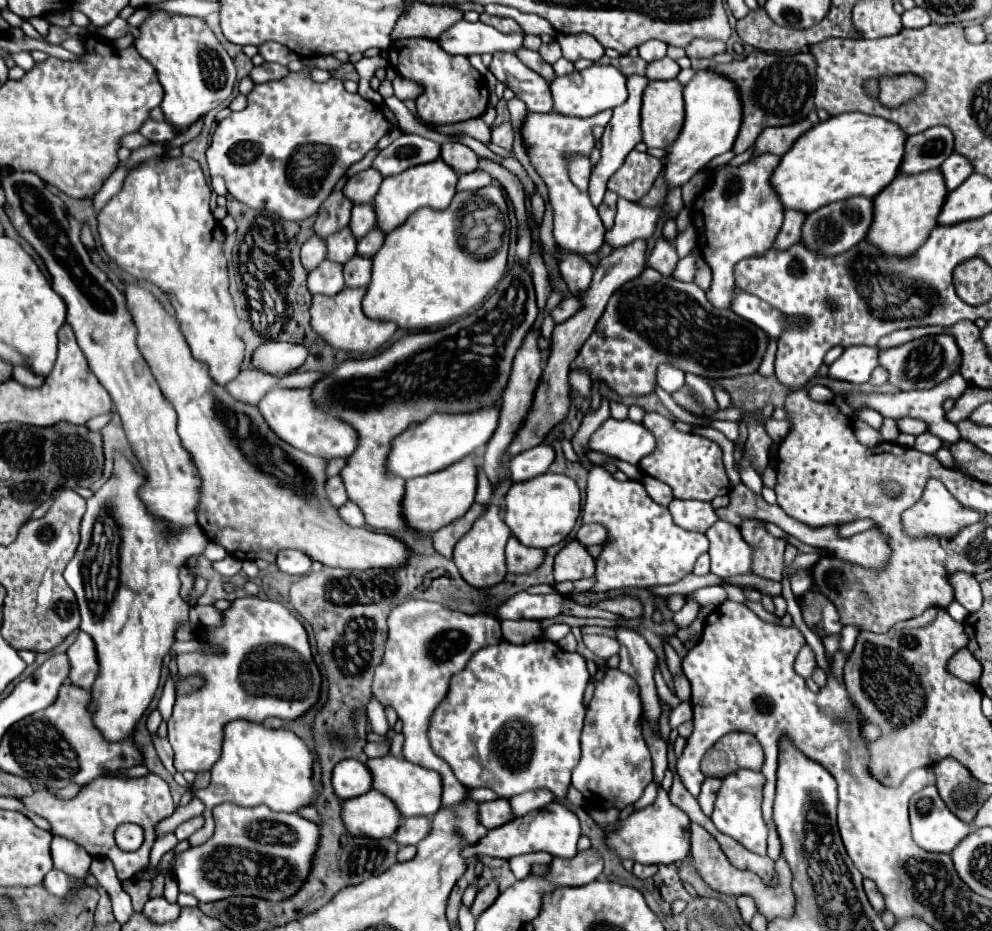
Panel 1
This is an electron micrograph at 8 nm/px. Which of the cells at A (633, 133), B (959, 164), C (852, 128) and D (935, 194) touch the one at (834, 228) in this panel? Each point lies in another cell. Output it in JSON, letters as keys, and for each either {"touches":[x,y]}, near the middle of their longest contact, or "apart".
{"A":"apart","B":"apart","C":{"touches":[841,200]},"D":{"touches":[873,219]}}

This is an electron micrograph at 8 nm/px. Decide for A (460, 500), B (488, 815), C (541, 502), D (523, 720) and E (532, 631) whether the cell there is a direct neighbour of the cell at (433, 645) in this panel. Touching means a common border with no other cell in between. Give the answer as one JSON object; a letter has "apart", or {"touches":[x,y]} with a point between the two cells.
{"A":"apart","B":{"touches":[489,801]},"C":"apart","D":{"touches":[432,714]},"E":{"touches":[501,630]}}

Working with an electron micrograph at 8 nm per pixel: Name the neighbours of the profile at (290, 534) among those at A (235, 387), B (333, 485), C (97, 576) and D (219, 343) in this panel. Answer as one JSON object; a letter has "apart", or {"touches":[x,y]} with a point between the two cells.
{"A":{"touches":[238,398]},"B":{"touches":[328,496]},"C":{"touches":[203,532]},"D":{"touches":[194,356]}}

